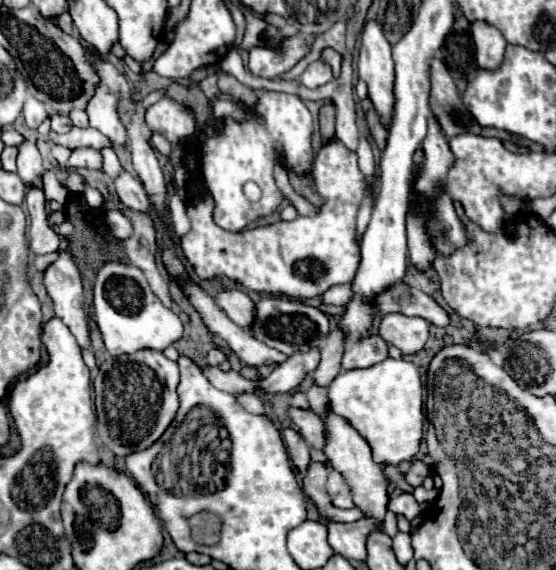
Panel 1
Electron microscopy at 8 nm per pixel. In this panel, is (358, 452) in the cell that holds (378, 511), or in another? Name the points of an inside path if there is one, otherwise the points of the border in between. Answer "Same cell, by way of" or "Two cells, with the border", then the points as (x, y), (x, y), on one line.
Same cell, by way of (367, 482)

